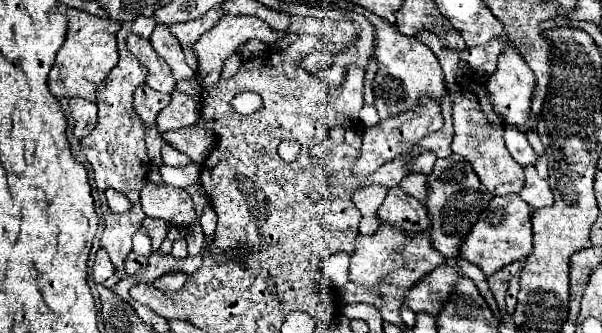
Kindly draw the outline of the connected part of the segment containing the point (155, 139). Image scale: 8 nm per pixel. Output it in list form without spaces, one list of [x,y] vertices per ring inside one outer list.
[[[152,127],[150,131],[146,131],[144,141],[146,141],[146,149],[148,149],[148,157],[150,157],[150,161],[152,161],[154,165],[160,165],[160,163],[162,163],[162,159],[160,159],[162,137],[160,137],[160,133],[156,131],[156,127]]]

